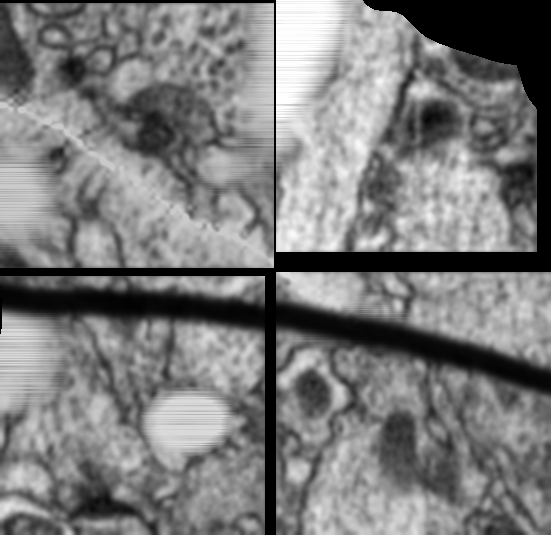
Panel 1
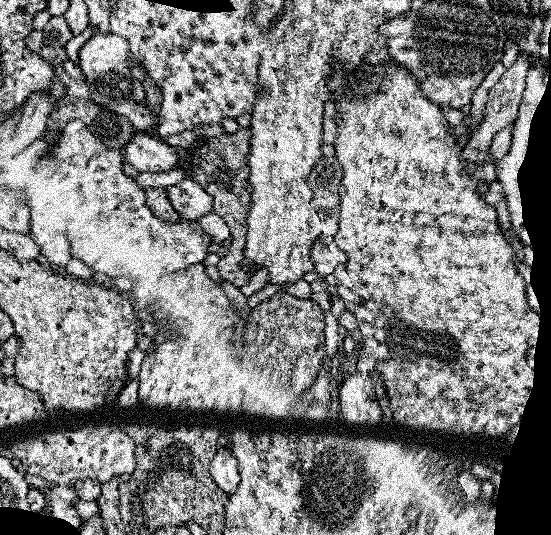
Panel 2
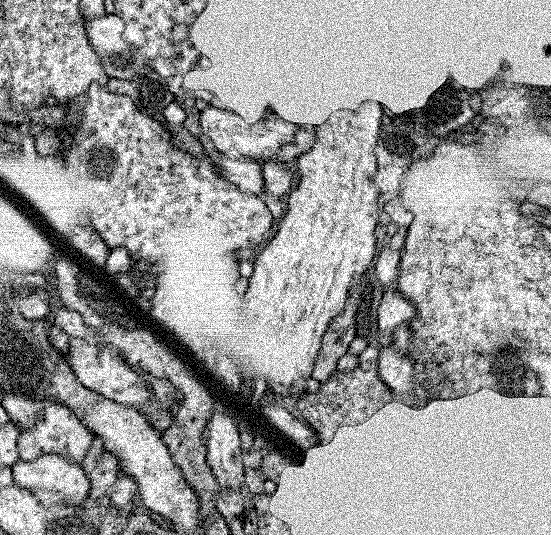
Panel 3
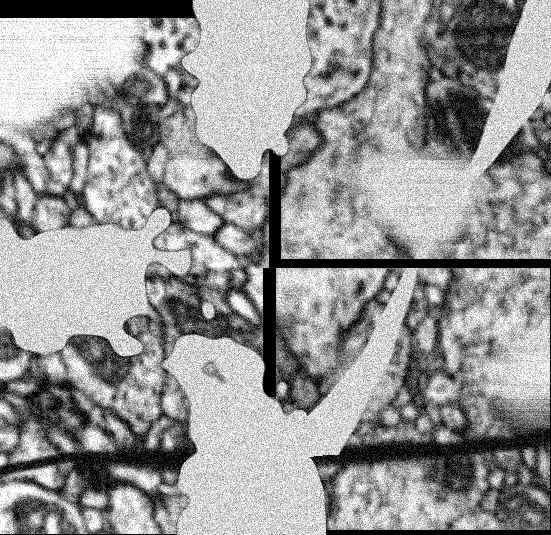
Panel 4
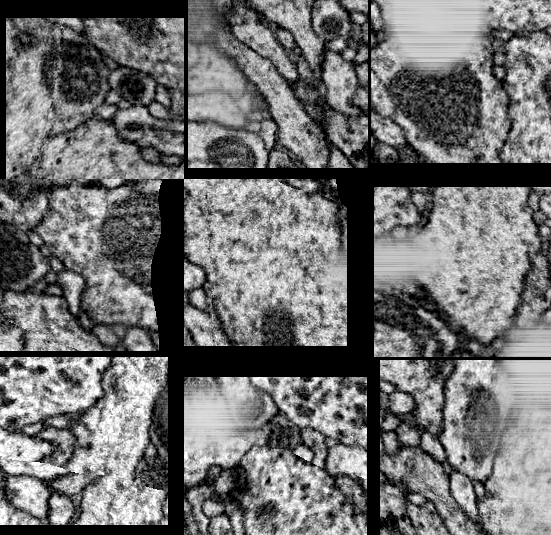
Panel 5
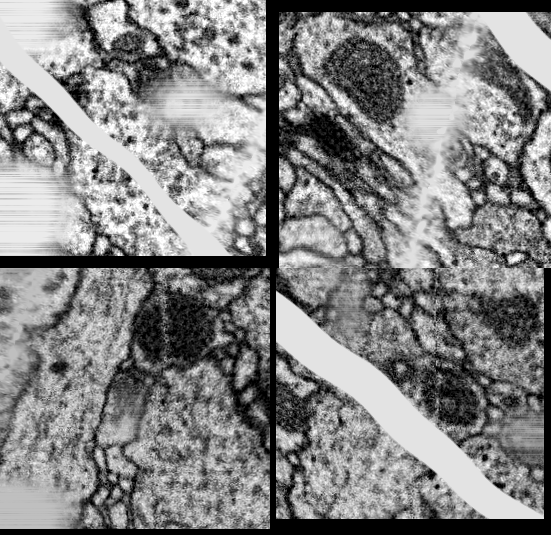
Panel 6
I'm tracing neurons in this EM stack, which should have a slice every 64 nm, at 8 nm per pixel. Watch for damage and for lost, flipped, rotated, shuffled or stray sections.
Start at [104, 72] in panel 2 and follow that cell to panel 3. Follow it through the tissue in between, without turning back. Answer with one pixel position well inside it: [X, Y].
[104, 32]

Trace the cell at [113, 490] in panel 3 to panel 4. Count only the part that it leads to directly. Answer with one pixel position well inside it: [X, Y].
[93, 518]

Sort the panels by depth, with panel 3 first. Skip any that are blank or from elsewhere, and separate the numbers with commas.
3, 5, 6, 4, 1, 2

